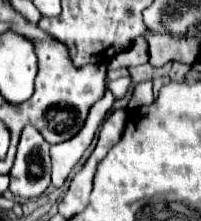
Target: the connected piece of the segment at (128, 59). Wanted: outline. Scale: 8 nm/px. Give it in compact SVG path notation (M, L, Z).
M136 39L136 43L128 51L122 51L110 61L110 69L138 67L144 63L148 63L148 45L144 43L144 39Z

